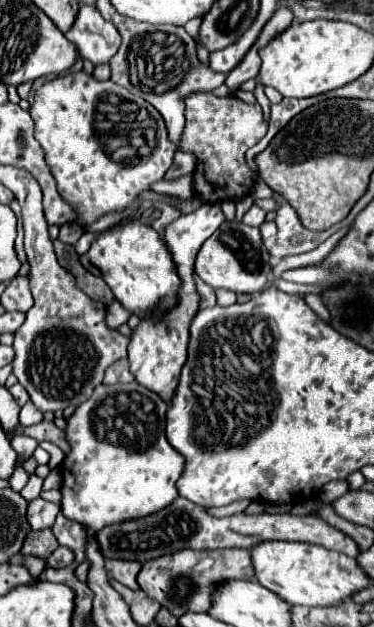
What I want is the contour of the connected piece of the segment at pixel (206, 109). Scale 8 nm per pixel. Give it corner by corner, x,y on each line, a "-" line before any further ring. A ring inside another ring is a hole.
193,93
185,99
185,131
181,147
183,151
193,151
197,157
195,169
195,191
203,201
181,203
177,209
181,213
191,213
201,203
209,201
237,201
249,193
257,175
247,167
245,151
259,143
259,139
267,133
267,123
263,119
259,105
247,105
237,97
215,97
213,93
-
221,191
221,193
217,193

